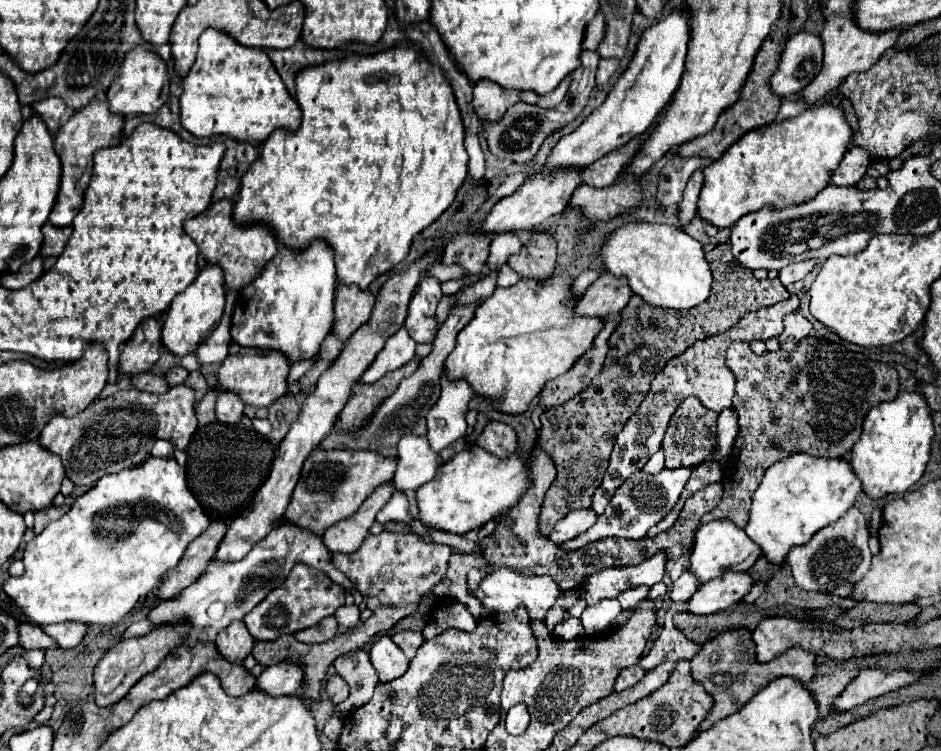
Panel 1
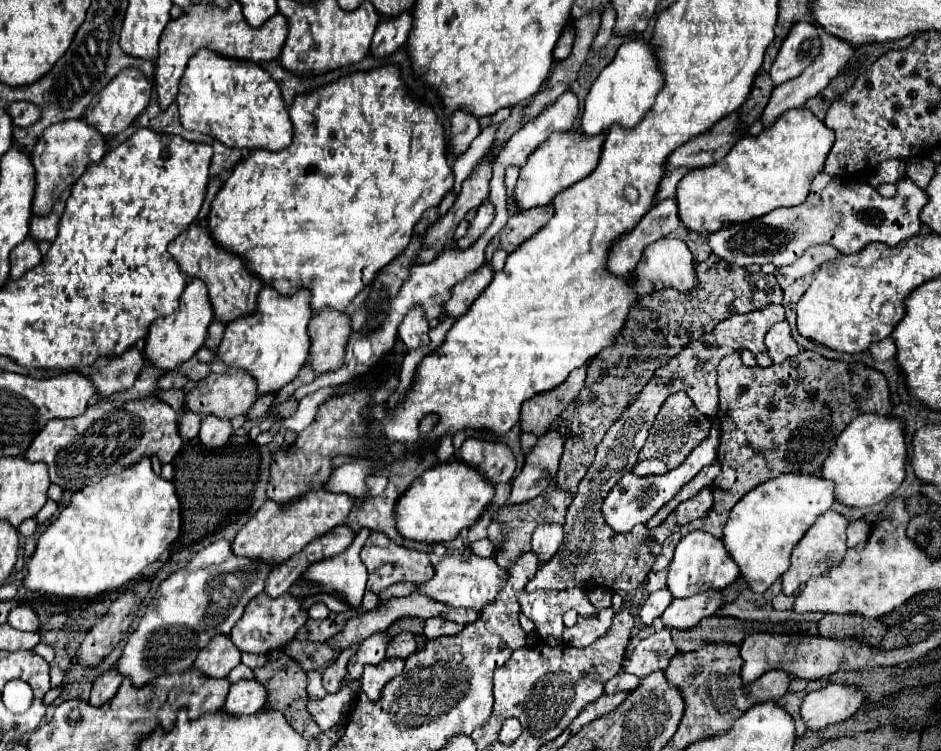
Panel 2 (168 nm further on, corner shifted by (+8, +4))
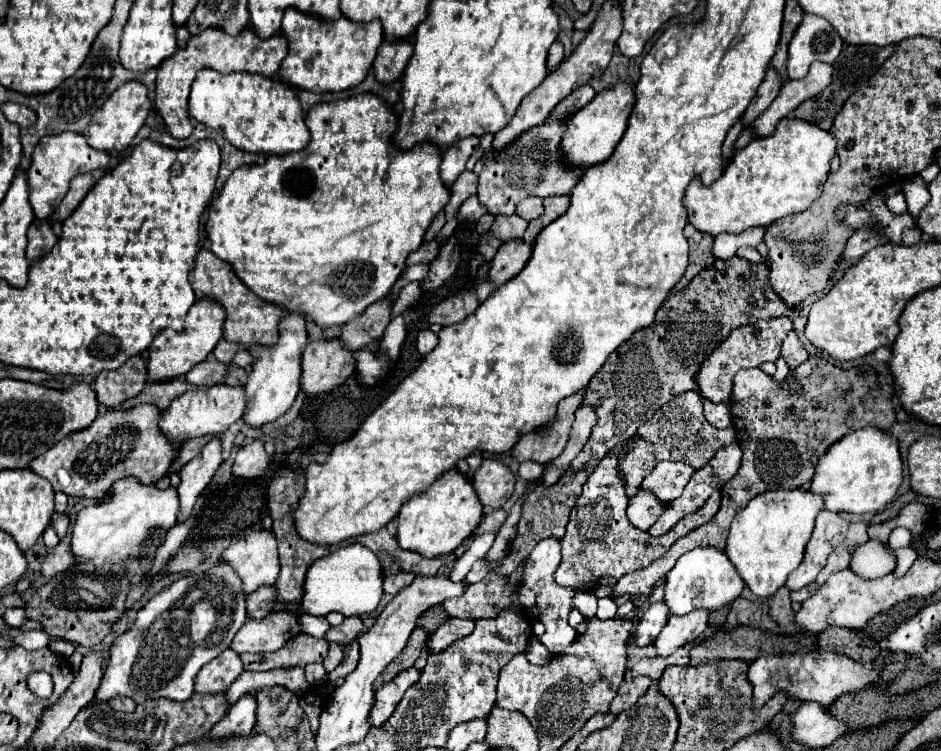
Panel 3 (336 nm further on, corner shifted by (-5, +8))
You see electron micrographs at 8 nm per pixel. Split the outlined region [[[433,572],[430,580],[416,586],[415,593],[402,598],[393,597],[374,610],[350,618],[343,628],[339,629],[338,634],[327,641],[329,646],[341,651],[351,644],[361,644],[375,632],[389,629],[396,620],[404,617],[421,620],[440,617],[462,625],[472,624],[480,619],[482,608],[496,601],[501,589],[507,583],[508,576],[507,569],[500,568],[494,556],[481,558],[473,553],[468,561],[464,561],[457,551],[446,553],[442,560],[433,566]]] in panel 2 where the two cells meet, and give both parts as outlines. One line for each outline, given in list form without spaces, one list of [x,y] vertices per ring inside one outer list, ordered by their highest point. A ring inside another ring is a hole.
[[[457,551],[446,553],[442,560],[433,566],[433,572],[430,580],[416,586],[415,593],[452,608],[474,608],[478,611],[496,601],[501,589],[507,583],[508,576],[507,569],[500,568],[494,556],[481,558],[473,553],[468,561],[464,561]]]
[[[413,593],[409,596],[391,598],[387,600],[387,603],[377,606],[374,610],[369,610],[359,616],[354,616],[350,618],[348,622],[345,623],[343,628],[339,629],[339,633],[333,638],[327,641],[329,646],[333,649],[339,651],[344,650],[351,646],[351,644],[357,643],[361,644],[362,641],[366,640],[375,634],[375,632],[383,631],[389,629],[389,626],[394,624],[396,620],[404,617],[415,617],[421,618],[421,620],[427,620],[434,617],[444,618],[444,620],[449,620],[450,622],[467,625],[477,622],[480,619],[480,611],[474,608],[452,608],[447,606],[447,604],[441,604],[424,596],[422,594]]]

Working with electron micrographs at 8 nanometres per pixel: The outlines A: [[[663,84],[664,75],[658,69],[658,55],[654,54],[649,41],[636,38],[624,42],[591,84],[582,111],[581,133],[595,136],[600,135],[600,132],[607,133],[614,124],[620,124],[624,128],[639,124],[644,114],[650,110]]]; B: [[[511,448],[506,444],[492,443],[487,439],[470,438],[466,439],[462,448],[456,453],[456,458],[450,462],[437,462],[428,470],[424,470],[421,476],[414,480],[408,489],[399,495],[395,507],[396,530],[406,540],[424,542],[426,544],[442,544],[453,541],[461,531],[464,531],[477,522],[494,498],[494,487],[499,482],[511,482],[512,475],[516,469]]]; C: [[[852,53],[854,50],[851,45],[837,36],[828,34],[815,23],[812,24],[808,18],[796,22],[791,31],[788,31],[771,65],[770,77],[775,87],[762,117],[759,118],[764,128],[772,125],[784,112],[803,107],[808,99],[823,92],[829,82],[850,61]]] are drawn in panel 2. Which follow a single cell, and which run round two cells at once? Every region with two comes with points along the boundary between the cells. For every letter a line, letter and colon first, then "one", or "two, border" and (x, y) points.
A: one
B: two, border (456, 458), (481, 473), (493, 487)
C: two, border (819, 27), (819, 53), (798, 75), (775, 85)

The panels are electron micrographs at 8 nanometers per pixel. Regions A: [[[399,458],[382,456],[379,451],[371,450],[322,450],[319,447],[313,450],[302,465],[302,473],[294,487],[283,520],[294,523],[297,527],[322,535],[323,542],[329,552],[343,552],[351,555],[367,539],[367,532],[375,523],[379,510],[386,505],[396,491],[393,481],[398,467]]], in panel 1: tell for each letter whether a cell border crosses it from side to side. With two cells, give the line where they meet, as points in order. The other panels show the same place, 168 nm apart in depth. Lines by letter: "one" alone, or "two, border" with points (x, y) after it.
A: two, border (392, 480), (378, 486), (353, 514), (334, 523), (323, 535)

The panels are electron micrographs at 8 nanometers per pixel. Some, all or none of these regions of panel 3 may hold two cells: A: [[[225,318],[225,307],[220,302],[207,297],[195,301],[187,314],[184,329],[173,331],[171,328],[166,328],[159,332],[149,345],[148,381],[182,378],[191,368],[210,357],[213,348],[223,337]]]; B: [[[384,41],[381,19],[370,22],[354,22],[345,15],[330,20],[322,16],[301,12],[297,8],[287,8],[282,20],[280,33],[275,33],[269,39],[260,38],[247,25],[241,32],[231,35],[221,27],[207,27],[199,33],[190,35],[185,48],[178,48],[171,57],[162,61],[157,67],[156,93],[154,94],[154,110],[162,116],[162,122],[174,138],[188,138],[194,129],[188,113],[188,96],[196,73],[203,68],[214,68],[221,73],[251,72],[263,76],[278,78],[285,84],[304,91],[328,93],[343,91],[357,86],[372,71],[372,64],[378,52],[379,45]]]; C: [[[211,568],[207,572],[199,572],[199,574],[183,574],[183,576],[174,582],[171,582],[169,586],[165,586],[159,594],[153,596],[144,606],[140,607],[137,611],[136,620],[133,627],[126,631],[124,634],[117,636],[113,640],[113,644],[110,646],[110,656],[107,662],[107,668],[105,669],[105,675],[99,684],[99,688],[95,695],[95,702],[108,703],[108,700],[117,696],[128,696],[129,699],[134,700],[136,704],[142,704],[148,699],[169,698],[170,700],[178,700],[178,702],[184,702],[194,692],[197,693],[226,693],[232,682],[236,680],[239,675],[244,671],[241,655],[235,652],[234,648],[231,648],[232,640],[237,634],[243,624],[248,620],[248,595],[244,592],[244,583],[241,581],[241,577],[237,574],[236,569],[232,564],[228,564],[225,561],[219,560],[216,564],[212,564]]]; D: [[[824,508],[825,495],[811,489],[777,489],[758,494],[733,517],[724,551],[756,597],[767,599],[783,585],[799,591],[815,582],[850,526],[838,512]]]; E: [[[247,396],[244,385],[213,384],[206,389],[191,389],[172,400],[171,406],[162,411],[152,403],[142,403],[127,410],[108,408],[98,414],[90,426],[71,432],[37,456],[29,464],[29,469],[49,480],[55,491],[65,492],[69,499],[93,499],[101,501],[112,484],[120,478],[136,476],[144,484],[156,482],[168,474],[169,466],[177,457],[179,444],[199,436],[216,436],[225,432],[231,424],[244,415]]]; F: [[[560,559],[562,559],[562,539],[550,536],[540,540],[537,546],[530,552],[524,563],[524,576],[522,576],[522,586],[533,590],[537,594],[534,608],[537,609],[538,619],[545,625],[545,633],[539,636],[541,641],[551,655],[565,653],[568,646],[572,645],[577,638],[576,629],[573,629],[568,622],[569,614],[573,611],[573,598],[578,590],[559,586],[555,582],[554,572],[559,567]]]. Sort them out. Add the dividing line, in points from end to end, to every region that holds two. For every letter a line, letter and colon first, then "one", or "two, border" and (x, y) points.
A: one
B: two, border (280, 33), (286, 38), (288, 52), (278, 67), (277, 77)
C: two, border (230, 647), (226, 647), (196, 674), (194, 691)
D: two, border (823, 509), (814, 519), (814, 527), (806, 542), (800, 563), (788, 576), (785, 584)
E: two, border (162, 411), (159, 428), (178, 445)
F: one

